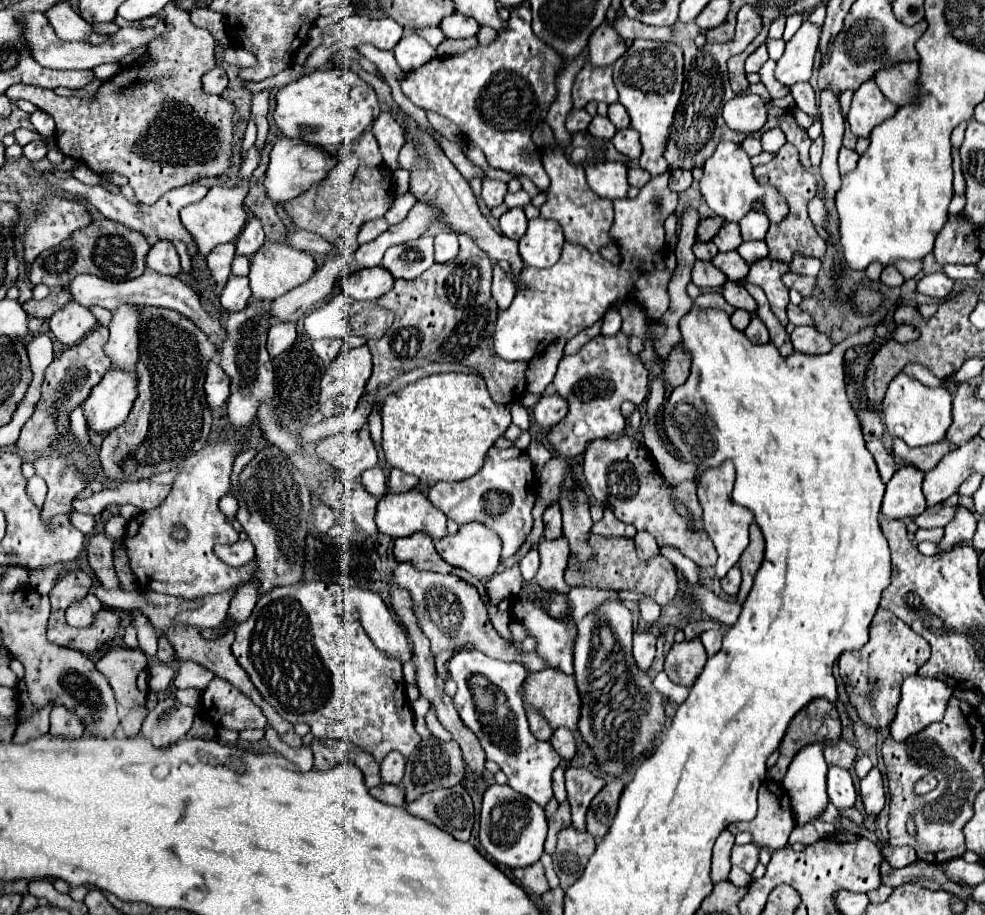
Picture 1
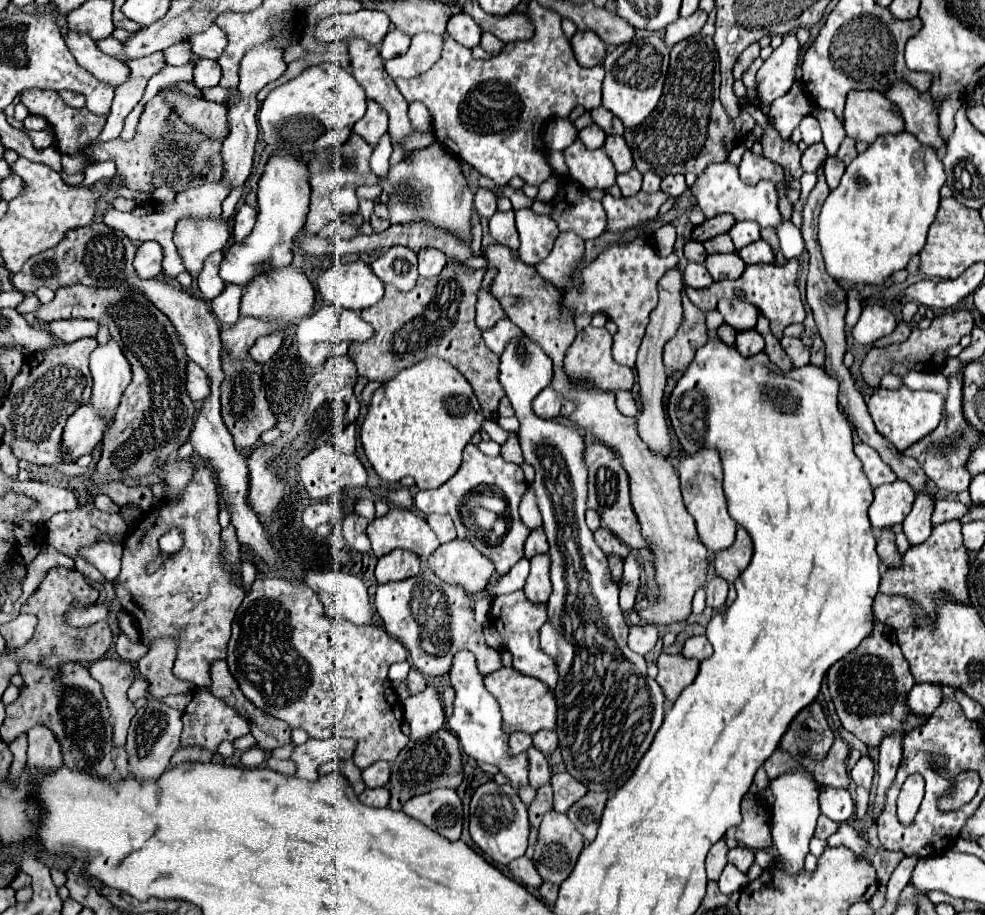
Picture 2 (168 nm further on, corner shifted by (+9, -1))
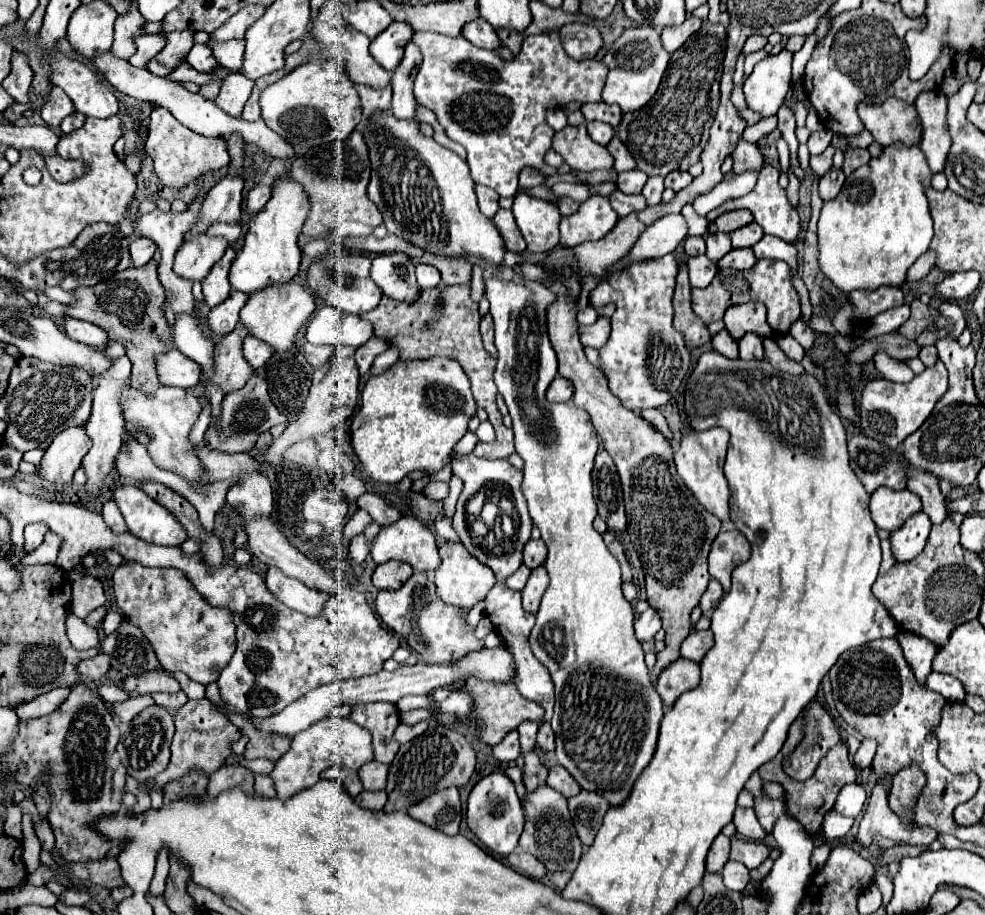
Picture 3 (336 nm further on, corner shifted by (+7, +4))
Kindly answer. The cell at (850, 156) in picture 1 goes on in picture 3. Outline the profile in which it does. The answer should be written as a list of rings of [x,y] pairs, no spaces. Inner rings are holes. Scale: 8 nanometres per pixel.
[[[832,167],[826,175],[822,175],[822,177],[820,177],[820,187],[818,187],[820,197],[822,197],[824,201],[834,199],[834,197],[838,195],[838,191],[842,189],[844,179],[846,179],[844,171],[842,171],[840,167]]]

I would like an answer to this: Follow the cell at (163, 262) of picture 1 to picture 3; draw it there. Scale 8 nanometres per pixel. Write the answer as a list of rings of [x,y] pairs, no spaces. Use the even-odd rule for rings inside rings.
[[[136,237],[132,243],[130,243],[130,257],[132,257],[132,263],[134,267],[142,267],[146,265],[156,253],[156,243],[152,239],[146,239],[146,237]]]

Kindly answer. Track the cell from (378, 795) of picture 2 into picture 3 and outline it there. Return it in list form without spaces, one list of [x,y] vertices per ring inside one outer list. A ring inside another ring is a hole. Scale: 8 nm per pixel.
[[[362,791],[354,801],[356,801],[360,807],[380,811],[380,809],[384,809],[386,799],[388,799],[386,791]]]

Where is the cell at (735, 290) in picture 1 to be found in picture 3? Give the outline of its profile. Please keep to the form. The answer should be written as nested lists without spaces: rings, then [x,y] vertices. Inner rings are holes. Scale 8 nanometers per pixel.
[[[760,301],[728,307],[724,313],[724,323],[734,339],[740,339],[746,333],[756,333],[762,337],[772,335],[772,329],[766,321],[766,307]]]

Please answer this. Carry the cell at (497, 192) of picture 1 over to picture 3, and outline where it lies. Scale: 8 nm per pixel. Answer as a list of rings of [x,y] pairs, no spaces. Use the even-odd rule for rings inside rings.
[[[476,185],[476,195],[478,195],[478,205],[480,205],[480,211],[492,219],[498,211],[498,199],[500,195],[496,195],[496,191],[492,191],[490,187],[484,187],[484,185]]]

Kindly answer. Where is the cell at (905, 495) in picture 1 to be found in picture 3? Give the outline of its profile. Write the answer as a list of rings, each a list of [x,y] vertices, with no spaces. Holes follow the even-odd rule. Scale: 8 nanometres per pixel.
[[[878,487],[870,499],[870,511],[876,527],[890,533],[900,529],[908,515],[914,515],[920,509],[920,499],[908,489],[894,491],[888,487]]]

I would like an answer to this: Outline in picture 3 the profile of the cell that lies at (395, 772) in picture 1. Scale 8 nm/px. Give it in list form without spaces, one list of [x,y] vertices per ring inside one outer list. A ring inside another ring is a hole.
[[[368,761],[364,767],[358,771],[360,781],[364,789],[368,791],[380,791],[386,787],[386,775],[388,775],[388,765],[380,761]]]

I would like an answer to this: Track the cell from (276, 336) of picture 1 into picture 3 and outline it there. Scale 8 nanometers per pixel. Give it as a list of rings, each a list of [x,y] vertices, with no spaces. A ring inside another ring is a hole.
[[[252,335],[244,339],[244,357],[248,359],[248,363],[254,369],[262,367],[272,357],[272,353],[274,353],[274,349],[268,343],[264,343],[262,339],[256,339]]]

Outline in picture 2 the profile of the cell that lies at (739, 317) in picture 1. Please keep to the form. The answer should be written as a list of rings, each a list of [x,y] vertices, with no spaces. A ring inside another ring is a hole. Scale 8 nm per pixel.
[[[722,324],[718,328],[718,338],[726,344],[726,346],[734,346],[734,340],[736,340],[736,330],[730,328],[728,324]]]

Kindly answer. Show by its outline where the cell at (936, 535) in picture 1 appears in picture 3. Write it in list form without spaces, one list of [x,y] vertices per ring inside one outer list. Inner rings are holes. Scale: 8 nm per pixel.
[[[918,511],[916,515],[908,517],[906,523],[890,535],[896,561],[908,561],[916,557],[926,545],[930,527],[932,527],[932,521],[928,519],[928,515],[924,515],[924,511]]]

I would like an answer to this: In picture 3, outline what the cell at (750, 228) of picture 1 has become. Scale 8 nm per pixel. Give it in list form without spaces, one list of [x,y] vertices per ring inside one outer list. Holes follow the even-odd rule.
[[[754,221],[748,223],[748,225],[744,225],[744,227],[740,227],[740,229],[736,229],[734,233],[730,233],[732,245],[738,247],[738,249],[752,247],[754,243],[758,243],[762,239],[762,235],[764,235],[762,227],[758,223],[754,223]]]

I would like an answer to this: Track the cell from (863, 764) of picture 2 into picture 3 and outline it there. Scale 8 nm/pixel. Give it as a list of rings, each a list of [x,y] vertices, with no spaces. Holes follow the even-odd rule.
[[[864,739],[860,749],[856,751],[854,755],[854,765],[858,771],[866,769],[872,765],[872,759],[874,759],[874,753],[876,753],[876,741],[874,739]]]

